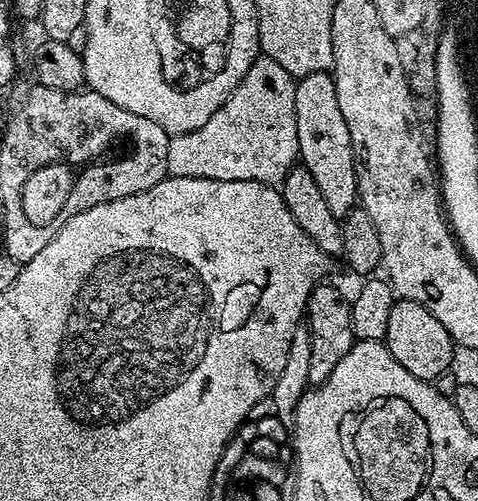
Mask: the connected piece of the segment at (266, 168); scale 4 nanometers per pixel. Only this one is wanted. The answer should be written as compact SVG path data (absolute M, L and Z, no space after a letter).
M260 56L245 72L241 84L233 88L229 100L213 112L209 121L197 128L197 132L174 135L169 144L168 175L172 178L208 178L209 180L253 180L268 184L282 183L283 177L296 165L299 157L297 144L297 104L295 103L295 83L297 79L277 60Z

